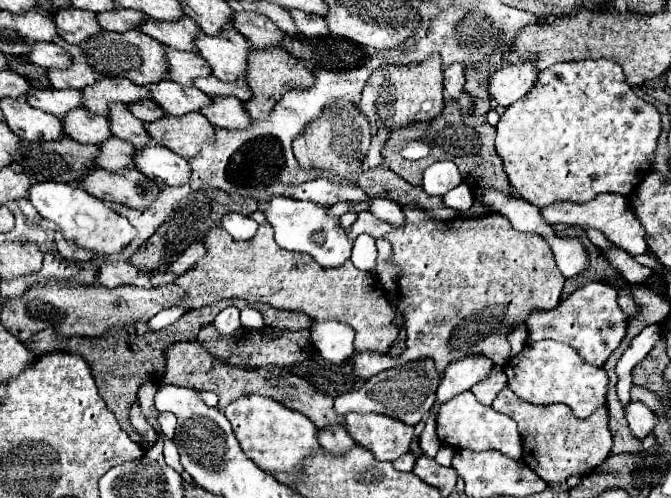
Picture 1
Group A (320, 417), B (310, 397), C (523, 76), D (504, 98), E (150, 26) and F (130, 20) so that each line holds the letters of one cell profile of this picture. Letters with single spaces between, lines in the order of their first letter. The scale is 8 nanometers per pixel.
A B
C D
E
F

